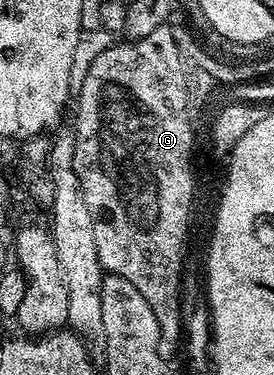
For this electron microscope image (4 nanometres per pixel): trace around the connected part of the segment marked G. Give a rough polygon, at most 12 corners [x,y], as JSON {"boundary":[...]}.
{"boundary":[[172,27],[113,42],[76,103],[107,274],[182,343],[192,147]]}

